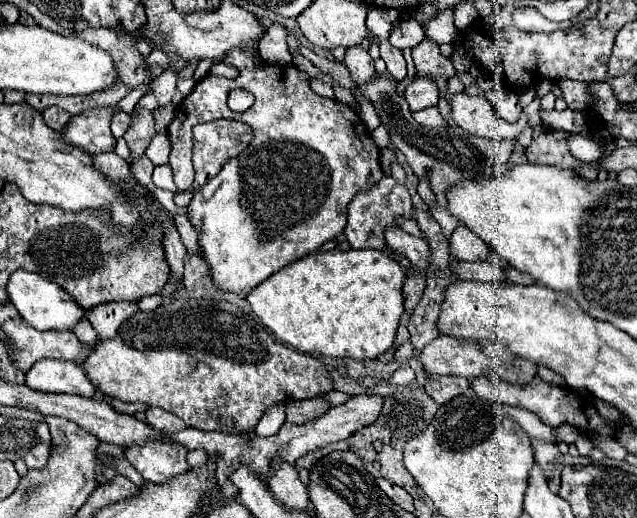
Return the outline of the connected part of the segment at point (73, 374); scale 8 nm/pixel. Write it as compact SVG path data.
M39 360L25 372L25 386L39 392L63 392L63 394L79 394L91 398L97 390L89 380L85 380L85 372L81 372L81 364L77 362L59 362L59 360Z

